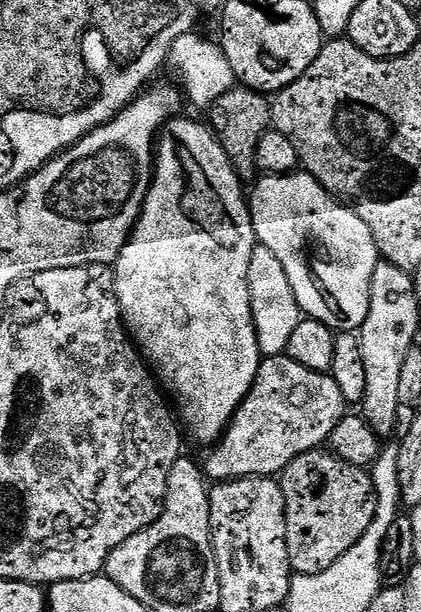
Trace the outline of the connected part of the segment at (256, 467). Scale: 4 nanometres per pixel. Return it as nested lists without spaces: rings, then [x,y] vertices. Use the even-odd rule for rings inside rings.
[[[286,352],[264,357],[259,363],[253,388],[240,404],[227,433],[214,443],[210,451],[212,454],[208,456],[207,462],[205,461],[205,473],[208,479],[216,483],[252,476],[282,475],[287,465],[297,456],[322,447],[348,410],[347,397],[343,395],[337,380],[330,373],[301,364]]]

